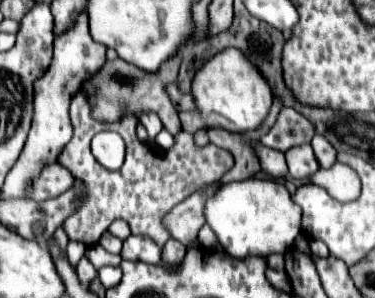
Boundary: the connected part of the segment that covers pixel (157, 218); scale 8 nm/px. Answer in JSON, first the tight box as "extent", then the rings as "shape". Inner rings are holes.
{"extent":[59,91,235,247],"shape":[[[79,91],[71,101],[71,123],[73,123],[73,139],[67,143],[63,153],[59,155],[59,163],[67,167],[75,179],[83,179],[87,183],[87,199],[83,205],[63,223],[69,239],[81,241],[85,245],[95,245],[99,237],[109,229],[115,219],[125,219],[135,235],[147,235],[159,247],[171,239],[169,231],[163,225],[163,217],[185,197],[195,193],[207,183],[219,181],[235,163],[233,155],[217,145],[199,147],[193,141],[193,135],[181,131],[175,135],[175,144],[164,155],[155,155],[149,145],[141,143],[135,135],[135,117],[125,117],[117,123],[99,123],[91,119],[91,105],[87,97]],[[99,131],[115,131],[123,137],[127,145],[125,163],[119,171],[109,171],[91,153],[91,139]]]}

